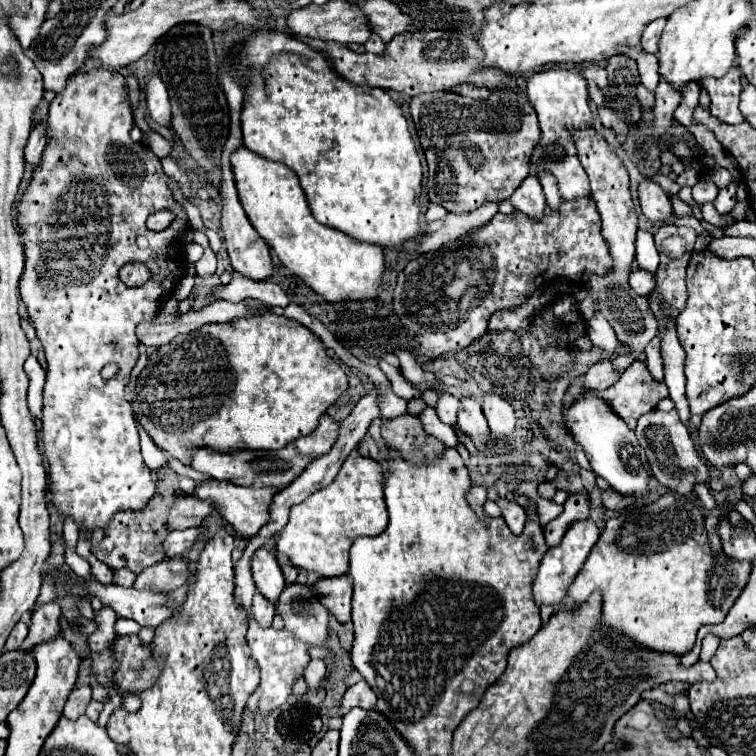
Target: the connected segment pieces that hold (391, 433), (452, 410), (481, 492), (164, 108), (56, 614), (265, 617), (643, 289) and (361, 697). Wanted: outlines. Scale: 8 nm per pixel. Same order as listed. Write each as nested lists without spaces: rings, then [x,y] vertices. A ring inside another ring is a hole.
[[[401,415],[395,419],[383,419],[381,425],[383,441],[397,451],[401,451],[403,457],[409,457],[413,463],[425,463],[437,459],[437,453],[445,449],[441,441],[427,435],[421,427],[421,421],[413,415]]]
[[[439,393],[439,401],[437,401],[435,411],[437,411],[437,415],[439,415],[439,419],[441,419],[443,423],[455,427],[459,405],[461,405],[461,401],[459,401],[457,397],[453,397],[451,393]]]
[[[471,487],[469,495],[467,495],[467,501],[469,501],[471,509],[477,511],[477,515],[485,521],[485,519],[487,519],[487,515],[483,513],[483,505],[485,505],[485,501],[487,501],[487,491],[485,491],[485,487]]]
[[[157,73],[147,75],[143,93],[145,93],[145,103],[147,103],[147,111],[149,111],[151,119],[155,119],[159,125],[169,127],[169,121],[171,121],[169,95],[167,95],[165,83],[161,81],[161,77]]]
[[[55,601],[51,603],[45,603],[41,607],[37,607],[33,613],[31,613],[31,625],[29,625],[29,635],[27,639],[23,641],[21,649],[23,651],[31,651],[37,643],[41,641],[49,641],[53,639],[57,633],[59,633],[59,619],[61,619],[61,609]]]
[[[255,593],[251,603],[251,617],[257,621],[257,625],[261,625],[263,629],[271,627],[273,615],[275,615],[275,605],[265,597],[261,597],[261,593]]]
[[[635,269],[629,277],[629,285],[635,289],[637,295],[649,295],[655,289],[655,273],[647,269]]]
[[[361,679],[357,681],[355,685],[351,685],[345,695],[343,695],[343,701],[341,701],[341,709],[343,713],[347,713],[349,709],[353,707],[363,707],[363,709],[373,709],[377,703],[377,697],[373,693],[373,689]]]

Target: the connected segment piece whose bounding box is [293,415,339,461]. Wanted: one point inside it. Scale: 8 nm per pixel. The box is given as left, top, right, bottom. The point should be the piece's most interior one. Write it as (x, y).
(319, 442)

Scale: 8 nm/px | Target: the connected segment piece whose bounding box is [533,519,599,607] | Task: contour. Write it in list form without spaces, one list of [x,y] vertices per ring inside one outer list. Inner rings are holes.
[[[585,519],[585,521],[577,521],[569,527],[569,531],[565,533],[563,541],[557,545],[557,547],[551,547],[547,549],[543,561],[541,561],[541,567],[539,567],[539,573],[537,573],[537,579],[533,583],[533,601],[537,607],[541,605],[559,605],[565,597],[565,591],[569,587],[569,583],[575,579],[577,571],[581,569],[581,565],[585,563],[591,547],[597,543],[599,539],[599,529],[597,525],[591,521],[591,519]]]

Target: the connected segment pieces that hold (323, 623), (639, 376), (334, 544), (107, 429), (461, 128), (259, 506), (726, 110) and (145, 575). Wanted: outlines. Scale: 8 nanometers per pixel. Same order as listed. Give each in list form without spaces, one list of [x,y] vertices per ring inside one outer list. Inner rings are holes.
[[[293,583],[279,595],[277,613],[285,621],[285,629],[305,645],[323,647],[329,637],[329,611],[313,593],[313,585]]]
[[[635,361],[631,367],[625,369],[621,379],[613,383],[605,391],[585,391],[581,395],[601,397],[609,403],[609,407],[625,421],[637,421],[641,415],[649,413],[657,407],[659,399],[667,397],[665,383],[653,381],[647,371],[647,365]]]
[[[349,455],[331,485],[293,505],[289,523],[273,537],[275,551],[285,555],[295,567],[315,571],[319,577],[337,577],[349,569],[349,547],[361,535],[379,535],[387,527],[387,507],[383,499],[383,467],[379,461]]]
[[[93,69],[71,75],[67,87],[51,101],[47,125],[53,141],[47,143],[41,165],[35,169],[27,193],[19,203],[17,219],[25,245],[25,271],[19,291],[49,363],[39,429],[43,455],[49,463],[47,499],[57,509],[61,521],[73,519],[79,535],[87,537],[95,529],[105,529],[115,513],[145,509],[155,495],[155,481],[141,457],[139,433],[133,409],[125,399],[125,389],[139,357],[135,327],[157,315],[159,299],[167,295],[167,283],[175,283],[187,267],[183,259],[169,261],[169,257],[183,257],[177,243],[181,243],[183,233],[189,229],[187,215],[167,187],[161,159],[141,143],[133,143],[131,151],[131,115],[121,73]],[[163,209],[175,215],[173,223],[163,231],[147,229],[147,217]],[[131,261],[139,261],[151,271],[149,281],[135,289],[119,279],[119,269]],[[107,363],[117,363],[119,369],[111,379],[101,379],[99,373]]]
[[[525,87],[493,89],[487,99],[437,91],[411,99],[411,117],[429,167],[427,195],[449,213],[481,207],[485,201],[505,201],[529,175],[529,157],[541,137],[537,113]]]
[[[211,479],[211,481],[205,481],[205,483],[199,483],[195,487],[195,491],[191,493],[191,497],[195,499],[207,499],[213,503],[215,511],[235,527],[237,535],[239,537],[245,537],[245,539],[251,539],[259,533],[259,529],[269,521],[269,505],[273,501],[273,495],[277,493],[277,489],[273,487],[263,487],[263,489],[247,489],[247,487],[239,487],[239,485],[233,485],[229,481],[217,481],[217,479]]]
[[[733,65],[725,77],[703,77],[697,81],[711,97],[711,115],[717,117],[721,123],[739,125],[745,119],[739,111],[739,95],[741,95],[741,69]]]
[[[175,557],[175,559],[163,559],[161,563],[141,571],[133,587],[161,593],[161,591],[173,591],[185,585],[187,579],[189,579],[187,561],[183,557]]]

